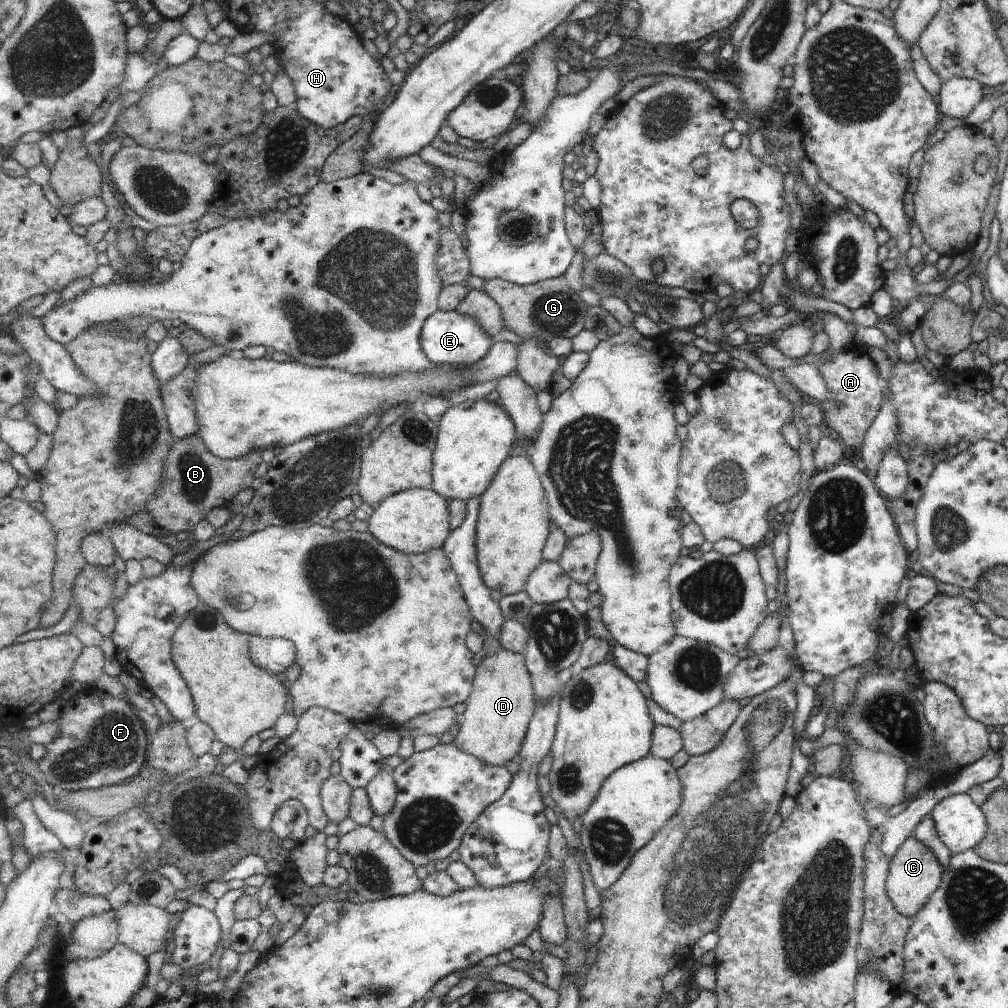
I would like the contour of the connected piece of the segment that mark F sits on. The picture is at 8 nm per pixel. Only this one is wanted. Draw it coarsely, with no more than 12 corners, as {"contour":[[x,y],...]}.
{"contour":[[84,690],[38,762],[50,789],[134,779],[149,734],[124,696]]}

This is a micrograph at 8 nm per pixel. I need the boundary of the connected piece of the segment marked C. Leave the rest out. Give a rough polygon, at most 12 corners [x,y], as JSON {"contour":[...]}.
{"contour":[[912,836],[888,863],[885,894],[911,920],[942,866]]}

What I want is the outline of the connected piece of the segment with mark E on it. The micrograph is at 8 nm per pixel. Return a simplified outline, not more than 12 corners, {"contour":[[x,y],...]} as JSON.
{"contour":[[437,311],[422,330],[436,365],[469,366],[493,340],[475,318]]}

